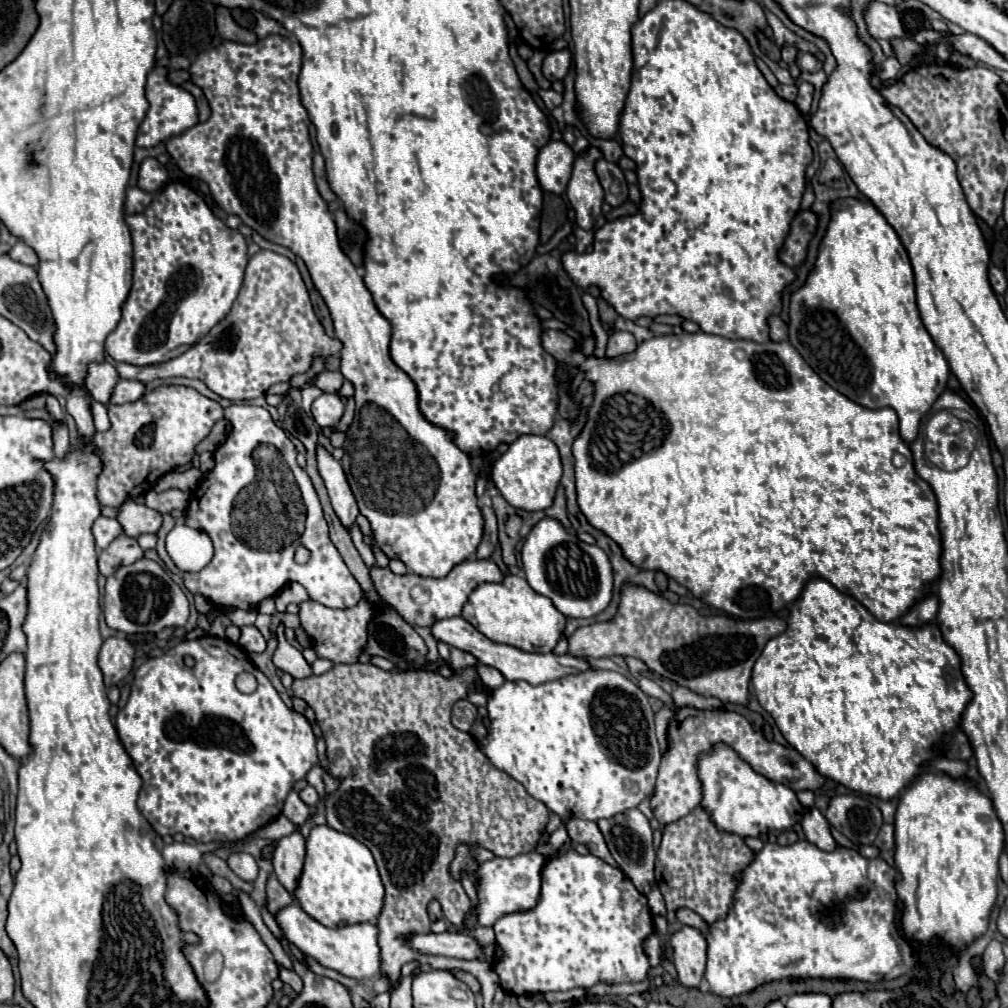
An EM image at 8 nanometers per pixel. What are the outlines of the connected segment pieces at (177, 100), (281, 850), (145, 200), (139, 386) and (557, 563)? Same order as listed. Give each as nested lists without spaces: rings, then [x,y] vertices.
[[[155,66],[153,72],[147,78],[147,100],[149,100],[149,110],[147,116],[139,128],[139,136],[137,136],[137,146],[143,148],[153,148],[159,142],[165,142],[173,136],[183,134],[185,130],[189,130],[191,126],[195,126],[199,122],[199,112],[197,112],[197,104],[195,98],[181,86],[171,84],[169,82],[169,68],[167,66]]]
[[[293,832],[281,840],[277,840],[273,854],[273,868],[277,880],[285,886],[285,890],[295,896],[301,872],[305,862],[305,838],[301,832]]]
[[[129,188],[127,190],[127,200],[125,200],[125,212],[127,214],[137,214],[143,212],[151,204],[151,194],[143,192],[141,188]]]
[[[121,380],[121,382],[117,384],[117,388],[113,390],[111,402],[113,402],[113,404],[135,402],[135,400],[143,398],[145,392],[147,392],[145,382],[139,382],[139,380]]]
[[[545,516],[533,526],[523,544],[521,560],[529,586],[549,596],[565,616],[591,618],[607,608],[613,594],[613,572],[607,554],[599,546],[585,544],[575,534],[569,534],[559,520]]]

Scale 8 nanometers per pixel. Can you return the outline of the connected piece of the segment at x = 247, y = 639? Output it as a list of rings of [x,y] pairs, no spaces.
[[[241,626],[241,638],[239,646],[245,652],[263,652],[265,650],[265,638],[255,626]]]

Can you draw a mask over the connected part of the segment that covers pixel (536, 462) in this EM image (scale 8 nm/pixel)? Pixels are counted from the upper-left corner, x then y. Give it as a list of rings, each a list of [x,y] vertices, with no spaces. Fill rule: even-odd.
[[[533,434],[519,436],[507,448],[507,452],[495,462],[491,472],[493,484],[499,488],[503,498],[511,506],[529,512],[547,510],[553,504],[561,476],[563,476],[563,466],[555,442],[549,440],[547,436],[533,436]]]

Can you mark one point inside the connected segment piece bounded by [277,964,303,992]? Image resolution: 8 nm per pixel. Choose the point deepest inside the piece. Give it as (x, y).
(289, 977)

